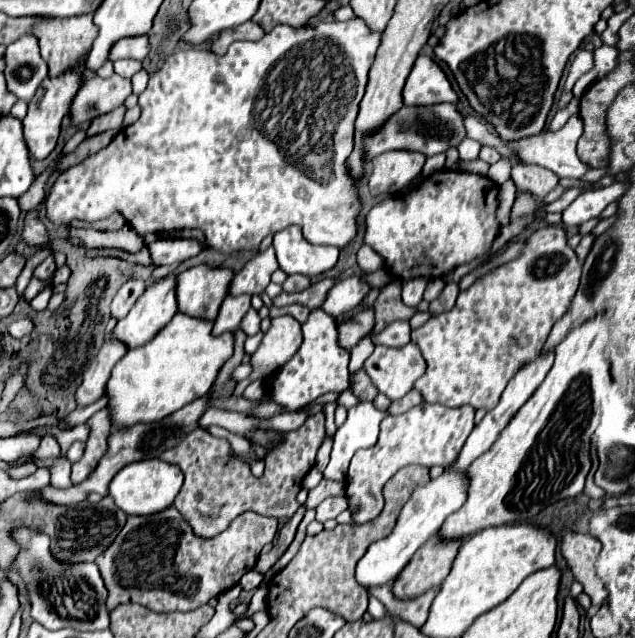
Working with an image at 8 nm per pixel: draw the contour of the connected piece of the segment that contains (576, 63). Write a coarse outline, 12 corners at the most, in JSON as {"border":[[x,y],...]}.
{"border":[[579,49],[565,81],[571,93],[575,81],[593,67],[593,53]]}

